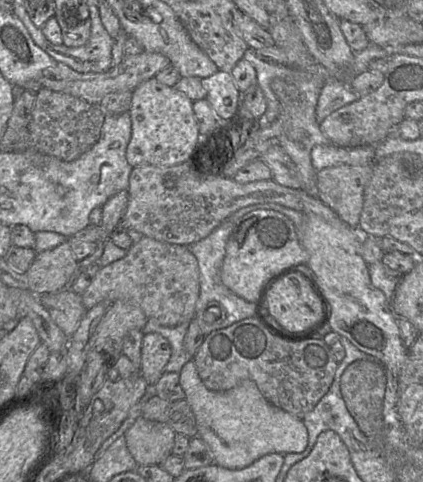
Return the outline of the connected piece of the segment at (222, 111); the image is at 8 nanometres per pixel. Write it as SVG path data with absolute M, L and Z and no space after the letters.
M218 70L201 79L207 92L206 99L220 121L232 118L238 110L241 93L238 91L231 72Z

